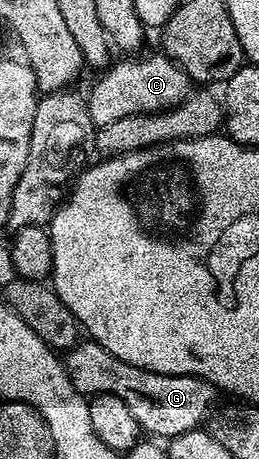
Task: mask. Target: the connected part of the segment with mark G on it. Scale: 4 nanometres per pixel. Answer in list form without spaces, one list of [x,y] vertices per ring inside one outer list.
[[[93,340],[81,341],[71,350],[65,351],[64,365],[66,375],[81,394],[120,396],[120,400],[128,404],[132,416],[136,416],[139,431],[146,433],[147,430],[150,433],[147,435],[158,440],[169,440],[199,429],[215,409],[216,387],[212,383],[202,378],[193,378],[191,374],[157,374],[151,370],[136,368],[112,356],[112,352]]]

